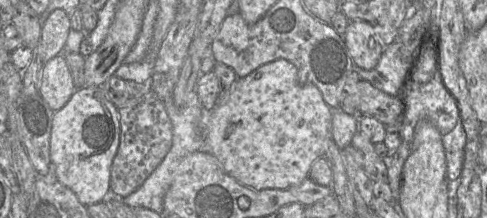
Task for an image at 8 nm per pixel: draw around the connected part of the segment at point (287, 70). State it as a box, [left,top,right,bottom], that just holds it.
[202,58,333,190]

